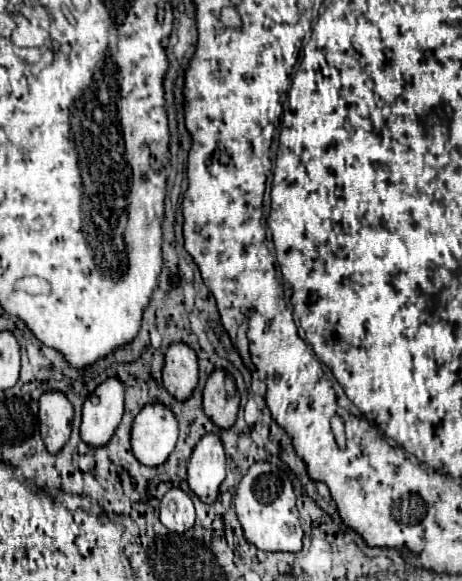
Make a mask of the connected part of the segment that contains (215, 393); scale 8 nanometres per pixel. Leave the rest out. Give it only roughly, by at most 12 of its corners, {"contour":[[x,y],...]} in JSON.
{"contour":[[215,370],[203,388],[203,410],[231,428],[239,394],[229,394],[225,370]]}

